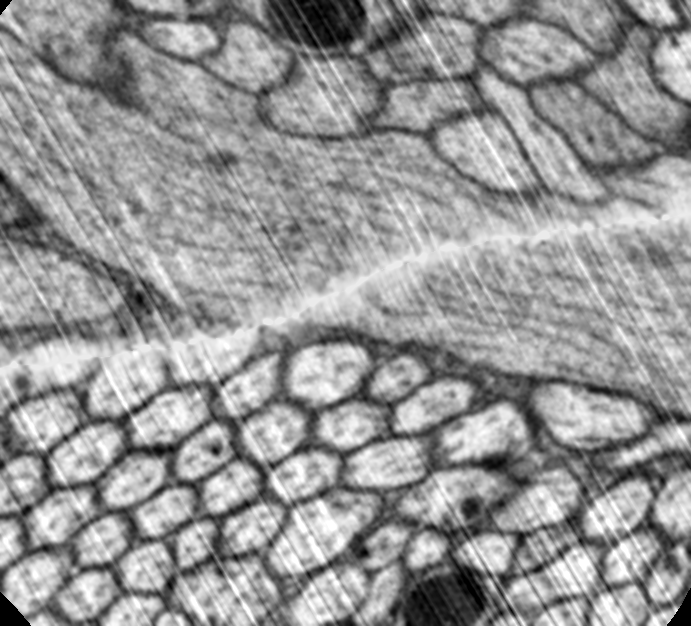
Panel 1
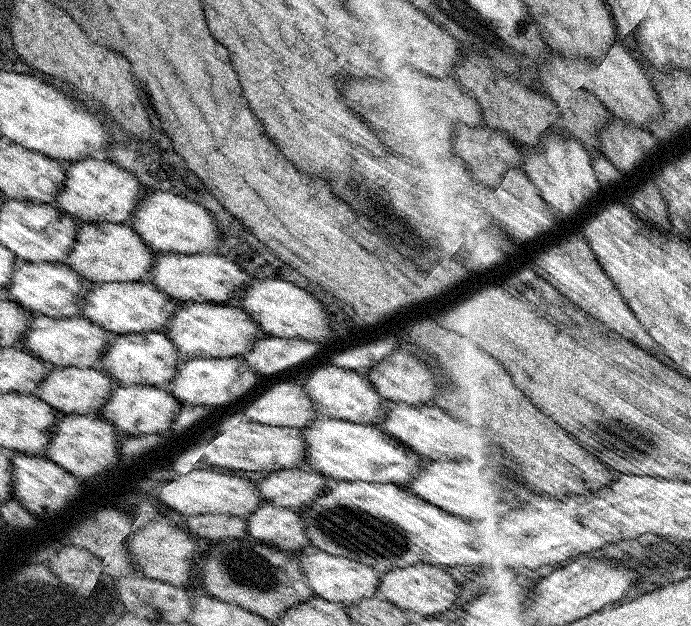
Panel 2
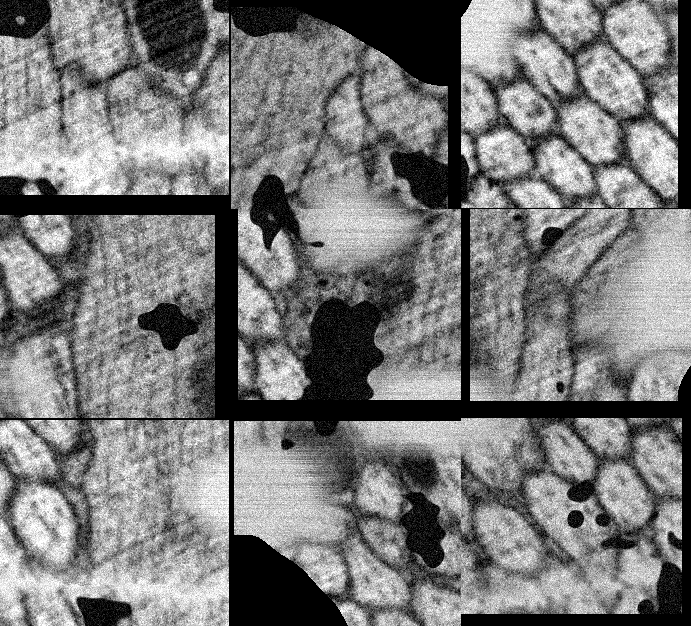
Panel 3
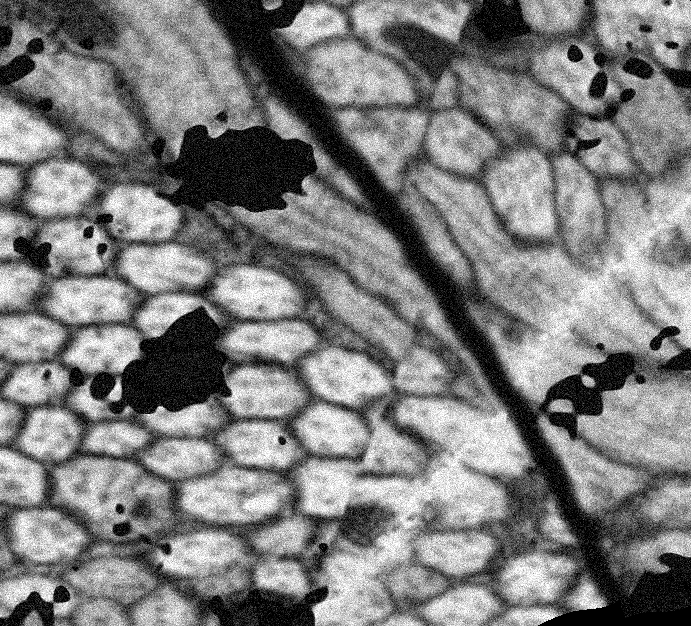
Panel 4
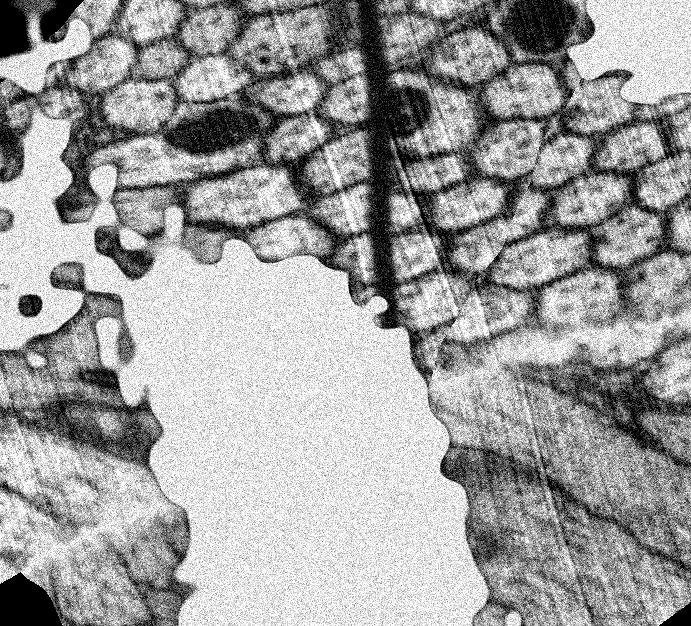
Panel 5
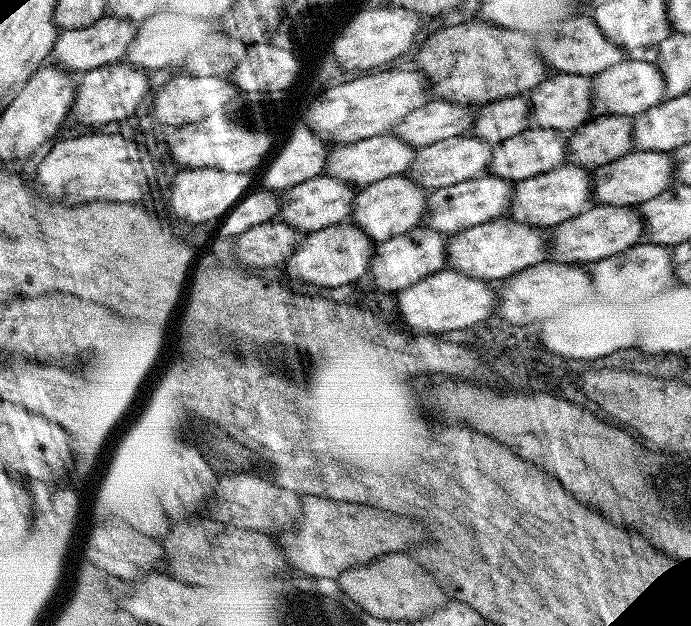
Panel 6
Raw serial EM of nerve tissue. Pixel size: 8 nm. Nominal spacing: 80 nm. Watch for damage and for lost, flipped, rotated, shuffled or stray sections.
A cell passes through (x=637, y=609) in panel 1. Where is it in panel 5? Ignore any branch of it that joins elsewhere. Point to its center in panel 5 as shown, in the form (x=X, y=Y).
(x=88, y=11)

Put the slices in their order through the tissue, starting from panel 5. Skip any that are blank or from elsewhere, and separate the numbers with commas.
5, 2, 4, 6, 3, 1

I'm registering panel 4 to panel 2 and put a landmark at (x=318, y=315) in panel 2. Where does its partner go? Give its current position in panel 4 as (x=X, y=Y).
(x=309, y=295)

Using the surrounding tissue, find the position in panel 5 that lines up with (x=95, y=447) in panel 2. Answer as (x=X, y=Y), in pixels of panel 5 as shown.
(x=513, y=147)

